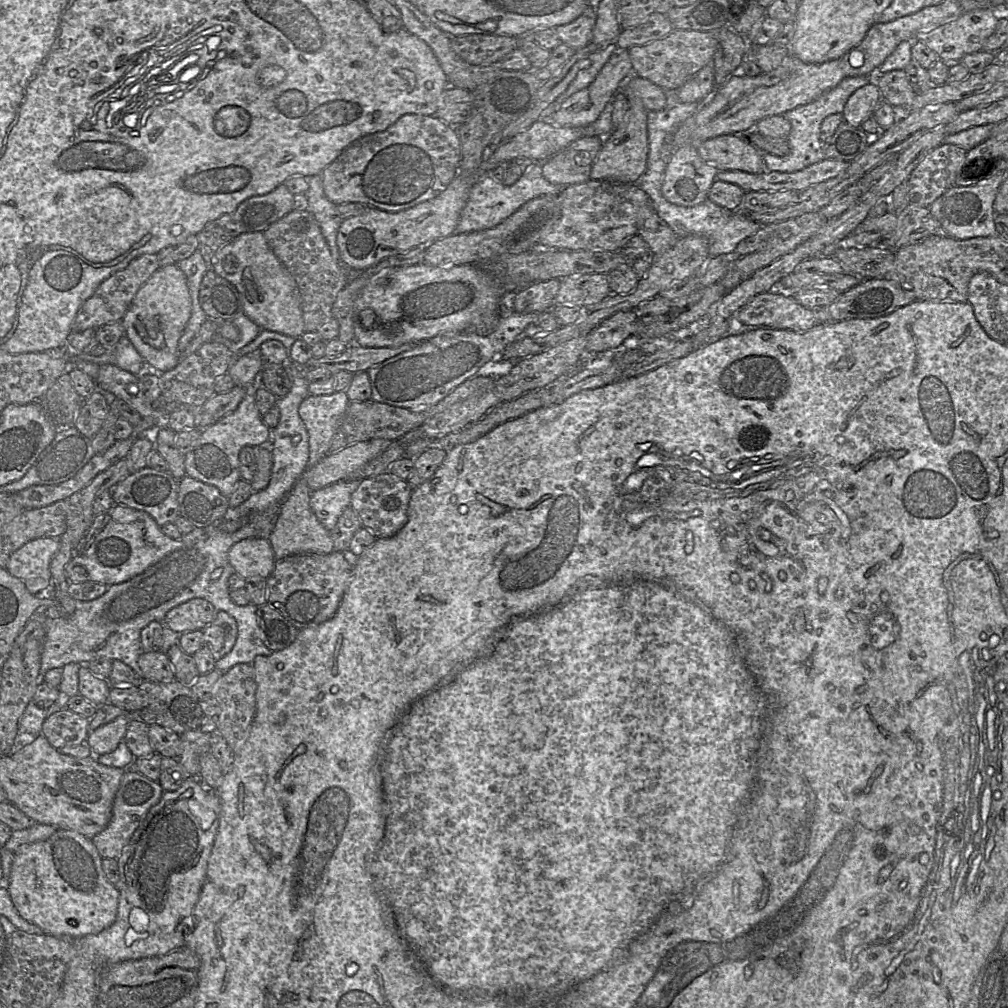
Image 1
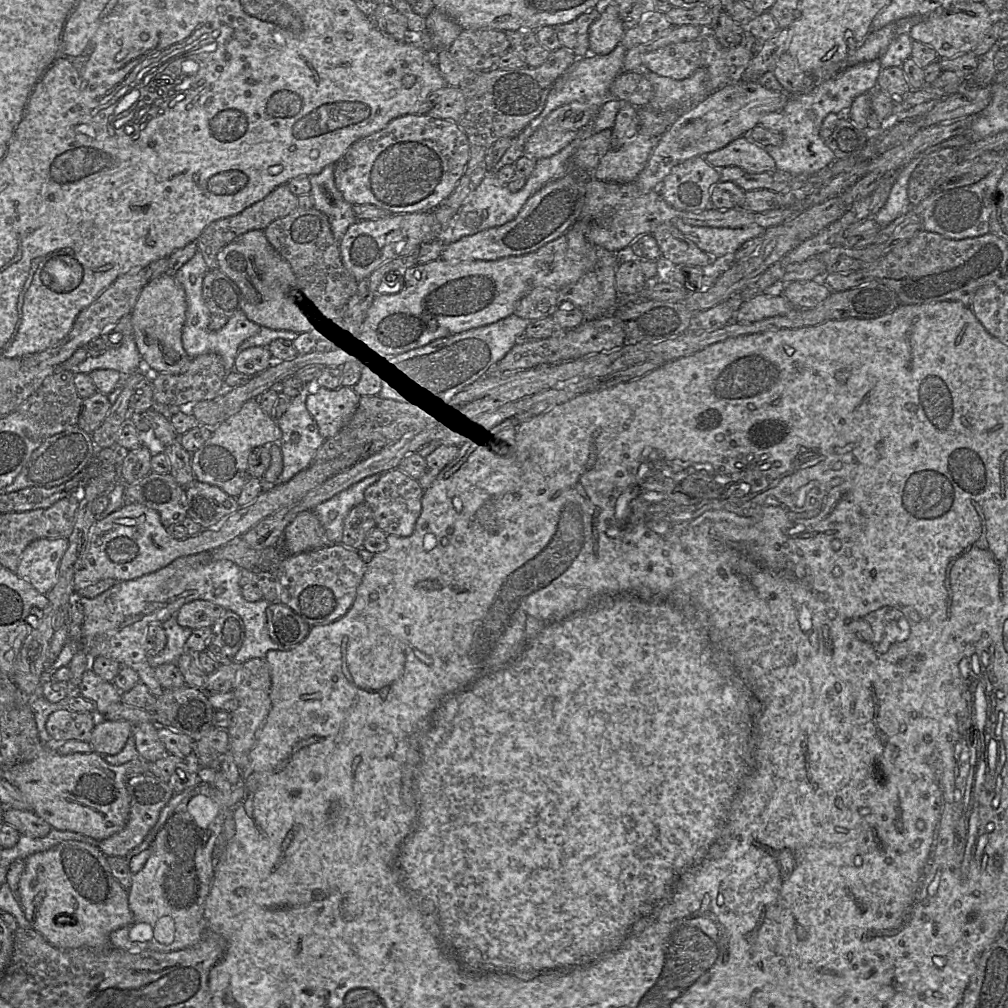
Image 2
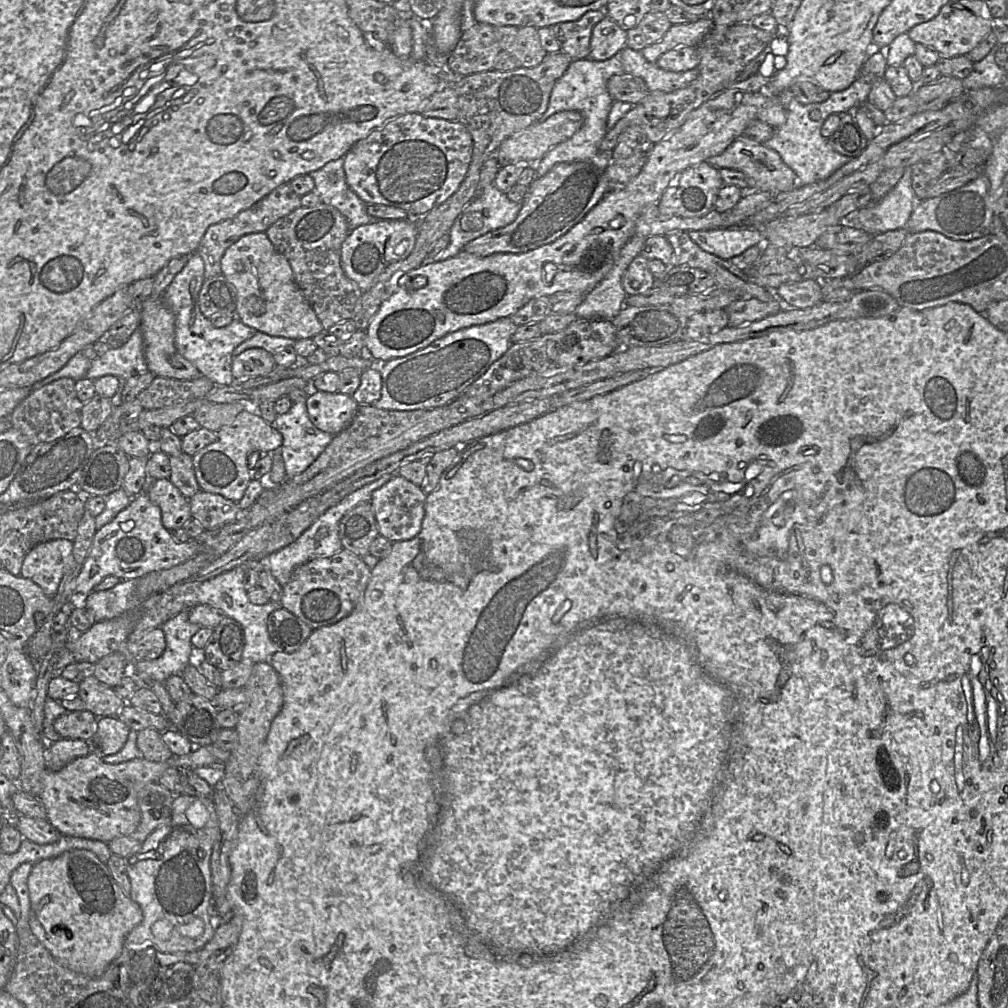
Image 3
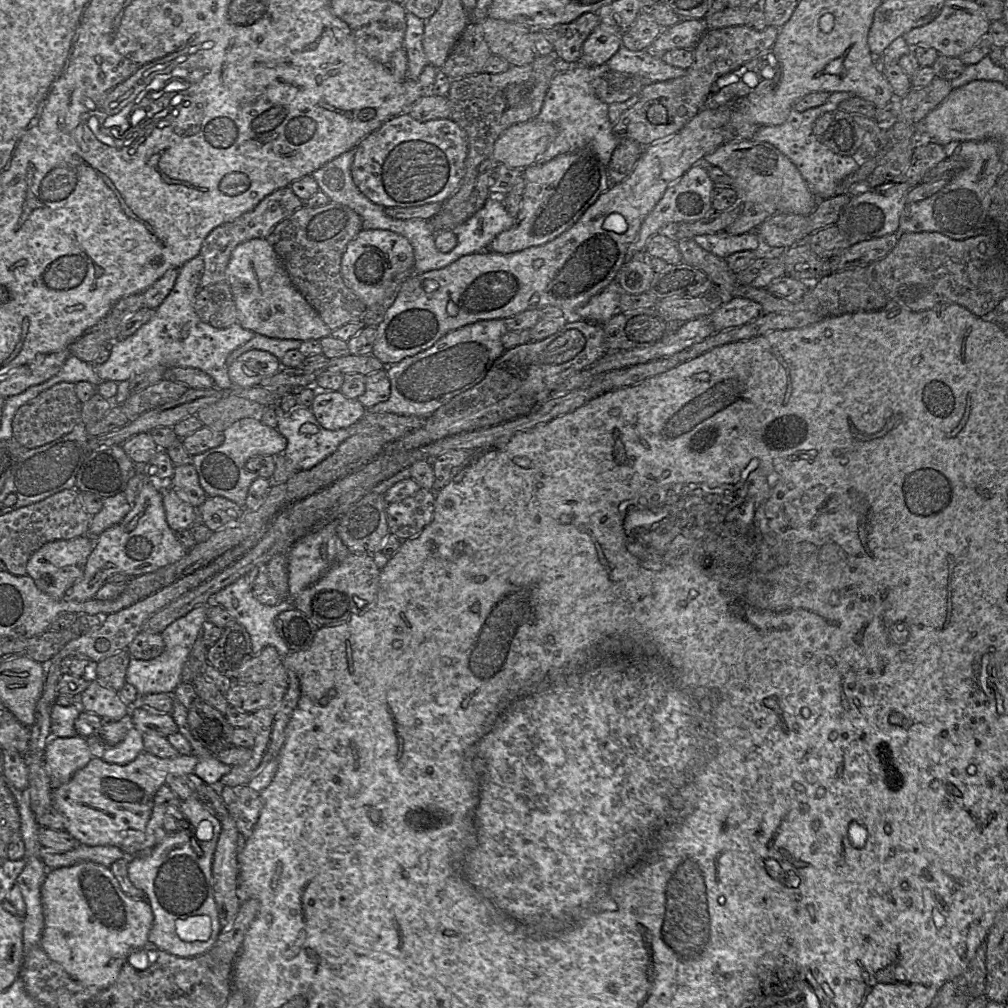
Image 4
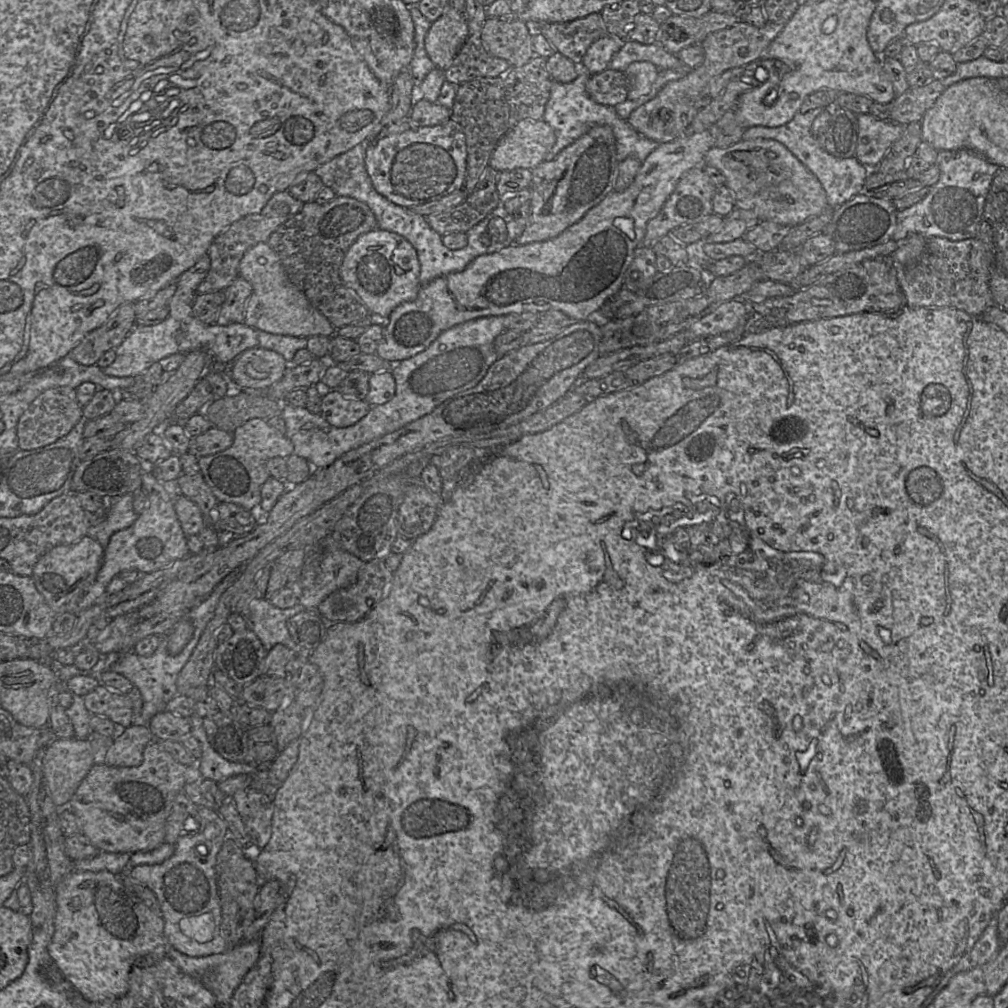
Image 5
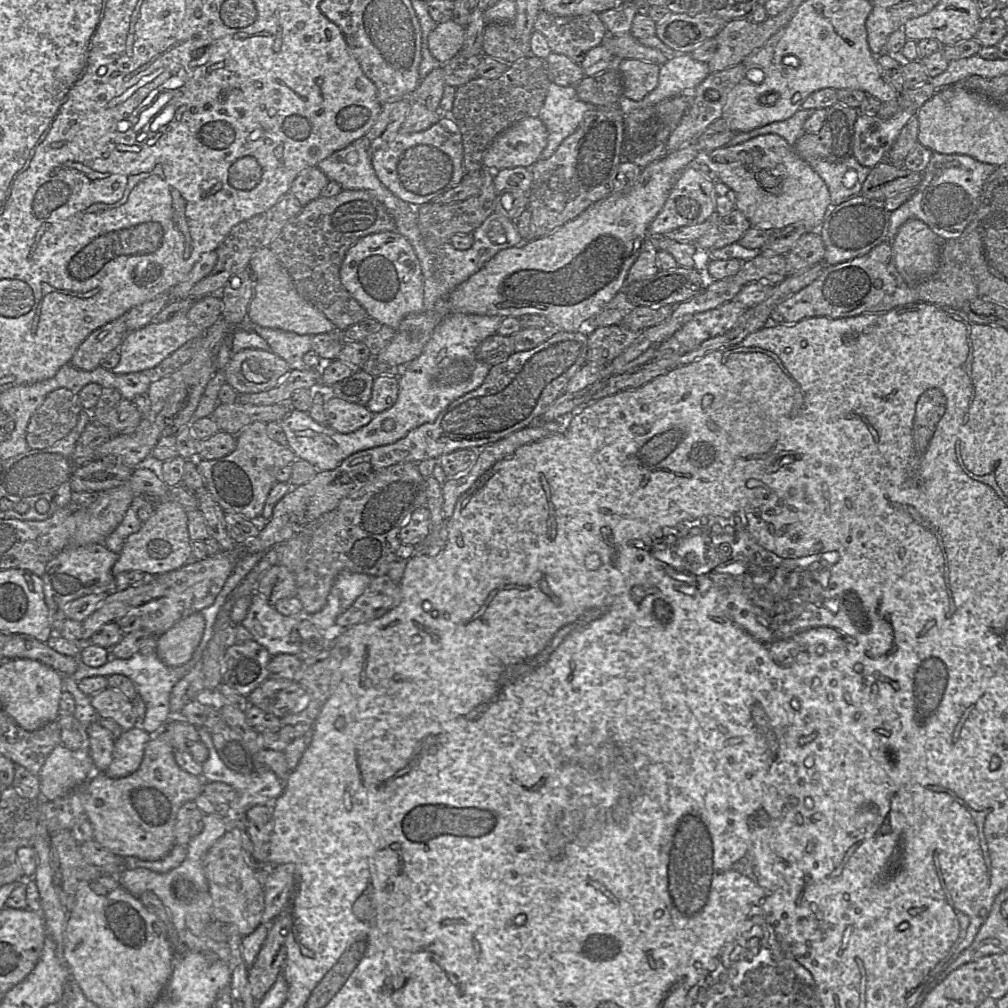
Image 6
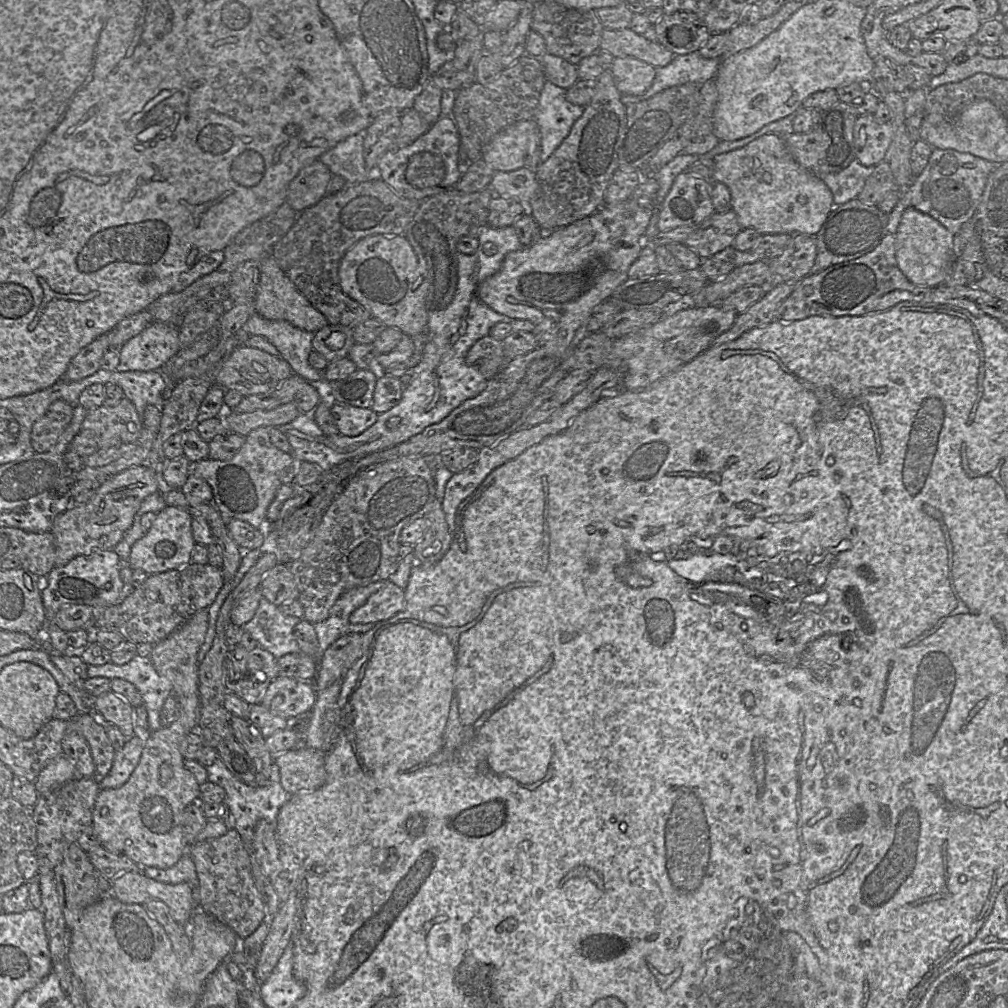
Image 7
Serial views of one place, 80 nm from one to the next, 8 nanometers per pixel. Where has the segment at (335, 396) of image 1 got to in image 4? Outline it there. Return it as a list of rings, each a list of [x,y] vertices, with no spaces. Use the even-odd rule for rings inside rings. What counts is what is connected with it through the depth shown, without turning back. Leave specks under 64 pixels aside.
[[[338,391],[317,392],[310,407],[319,424],[327,430],[339,430],[357,423],[366,408]]]

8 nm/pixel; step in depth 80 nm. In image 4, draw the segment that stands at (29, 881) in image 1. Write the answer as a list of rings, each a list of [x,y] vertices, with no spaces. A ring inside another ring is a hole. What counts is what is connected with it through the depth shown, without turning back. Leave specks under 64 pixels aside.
[[[84,861],[68,867],[49,869],[45,881],[41,888],[41,900],[44,914],[44,930],[40,941],[40,946],[47,955],[60,964],[63,969],[79,983],[93,988],[104,989],[112,985],[123,966],[128,961],[128,956],[134,950],[145,947],[149,941],[148,936],[153,924],[153,912],[147,900],[137,900],[122,891],[111,870],[103,865],[94,862]]]

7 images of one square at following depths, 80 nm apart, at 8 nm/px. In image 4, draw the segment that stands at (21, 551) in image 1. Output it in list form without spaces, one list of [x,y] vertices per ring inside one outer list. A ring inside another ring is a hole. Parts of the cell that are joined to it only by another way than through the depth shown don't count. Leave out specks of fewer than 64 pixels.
[[[82,535],[70,540],[46,543],[29,558],[27,575],[34,580],[39,590],[53,598],[62,599],[67,590],[83,576],[88,557],[94,549],[94,542],[89,535]]]

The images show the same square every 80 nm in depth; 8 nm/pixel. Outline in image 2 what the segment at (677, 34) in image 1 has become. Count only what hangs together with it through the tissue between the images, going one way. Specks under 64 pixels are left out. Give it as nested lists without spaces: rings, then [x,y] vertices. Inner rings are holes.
[[[702,39],[669,44],[643,56],[643,68],[675,80],[691,76],[702,67]]]

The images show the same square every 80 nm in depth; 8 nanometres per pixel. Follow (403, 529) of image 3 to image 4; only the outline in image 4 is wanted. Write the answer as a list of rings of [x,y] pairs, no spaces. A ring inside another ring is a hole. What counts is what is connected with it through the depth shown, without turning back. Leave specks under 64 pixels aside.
[[[408,478],[384,494],[390,534],[404,541],[418,536],[433,519],[435,492]]]

